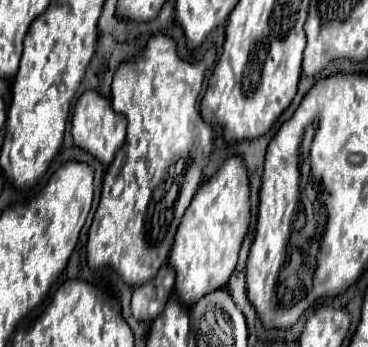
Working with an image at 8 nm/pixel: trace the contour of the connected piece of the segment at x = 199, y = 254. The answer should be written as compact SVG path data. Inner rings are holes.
M231 156L223 166L201 184L199 192L185 212L169 256L177 280L175 292L185 306L195 304L211 290L227 286L229 276L235 270L241 244L249 230L249 178L241 156Z

